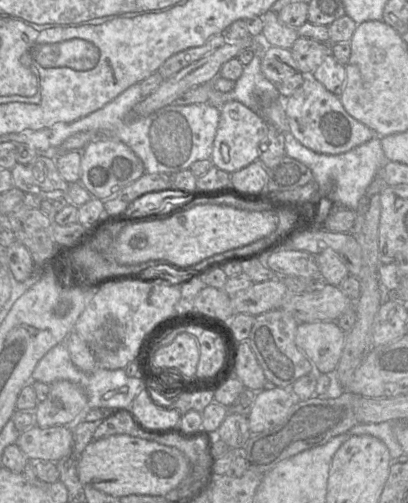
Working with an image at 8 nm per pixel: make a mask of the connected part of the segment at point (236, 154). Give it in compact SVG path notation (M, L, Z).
M238 101L226 102L219 111L220 117L210 160L214 166L231 174L259 158L269 124L261 114L255 113Z

